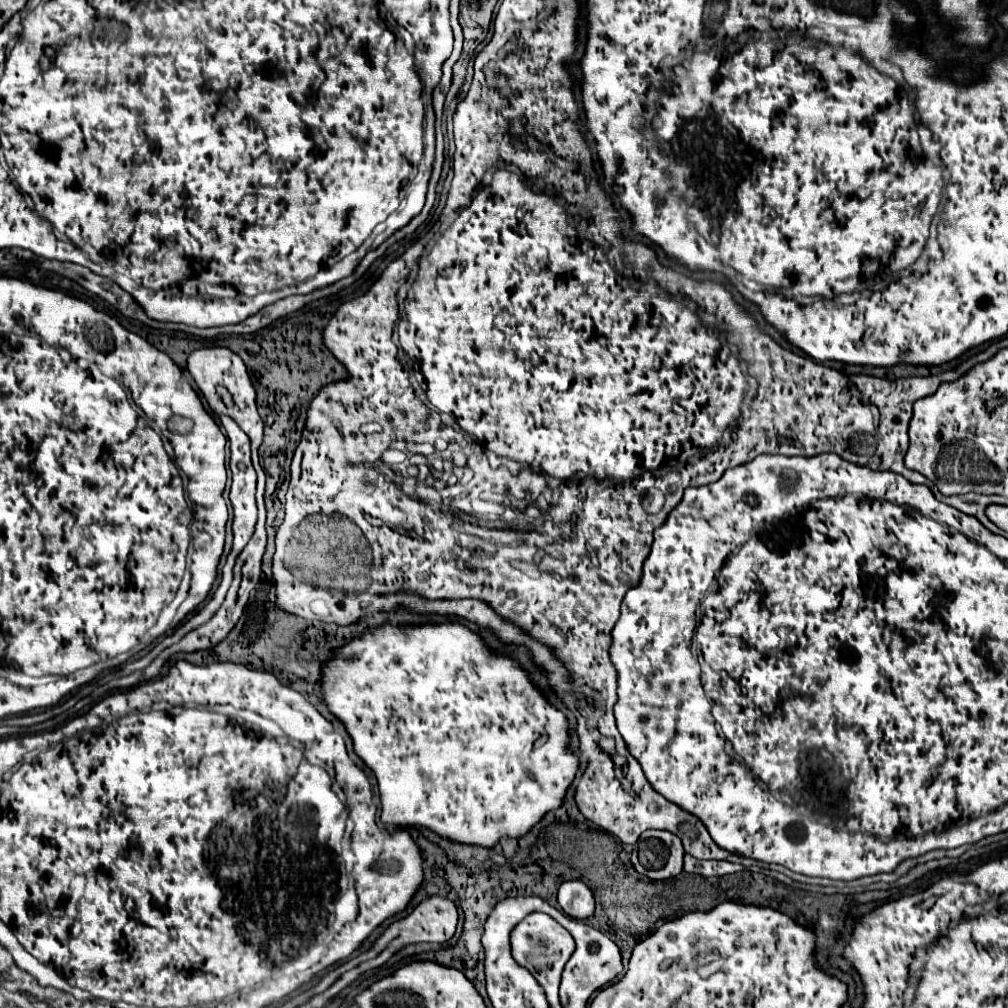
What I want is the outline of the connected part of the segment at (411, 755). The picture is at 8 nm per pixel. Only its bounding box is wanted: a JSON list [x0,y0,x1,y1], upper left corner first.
[322,620,580,848]

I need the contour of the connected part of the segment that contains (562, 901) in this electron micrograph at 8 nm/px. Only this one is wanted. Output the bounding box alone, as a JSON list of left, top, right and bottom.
[558,880,594,920]

